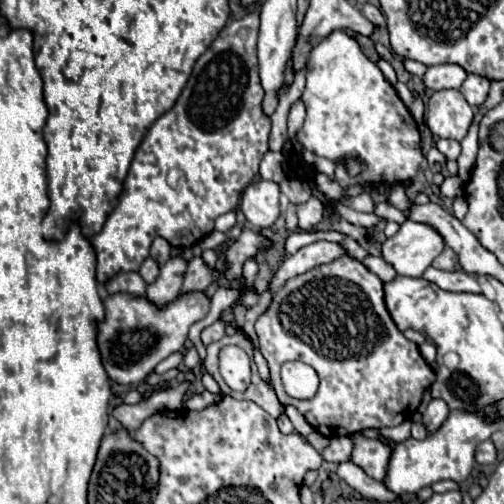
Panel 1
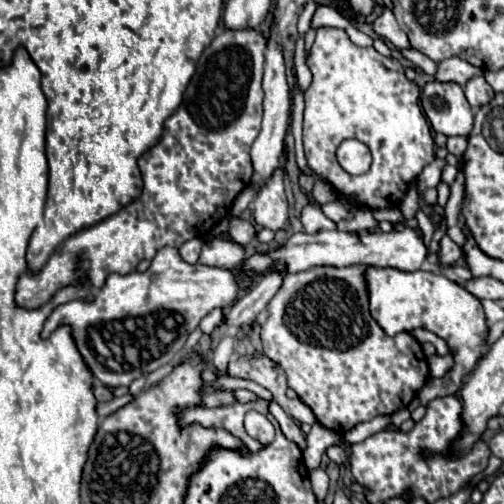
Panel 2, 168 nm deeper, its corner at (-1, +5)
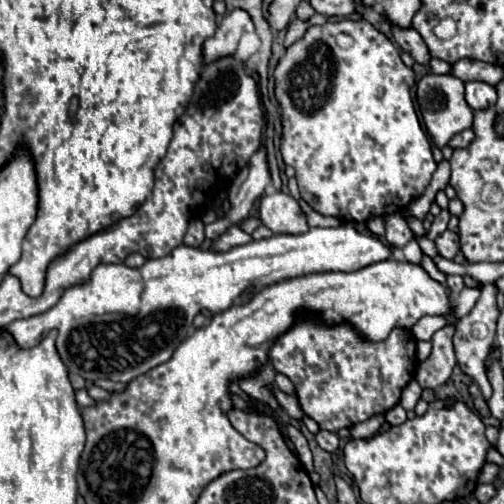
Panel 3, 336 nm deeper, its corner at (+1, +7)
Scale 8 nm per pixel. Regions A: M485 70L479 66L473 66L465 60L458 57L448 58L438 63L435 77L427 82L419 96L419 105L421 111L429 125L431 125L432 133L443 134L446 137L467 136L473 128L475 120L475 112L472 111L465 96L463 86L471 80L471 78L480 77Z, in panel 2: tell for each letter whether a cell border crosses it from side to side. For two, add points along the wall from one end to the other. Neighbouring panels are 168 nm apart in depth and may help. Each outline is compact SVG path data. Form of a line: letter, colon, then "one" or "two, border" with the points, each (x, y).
A: two, border (433, 78), (439, 81), (454, 81), (462, 87)

